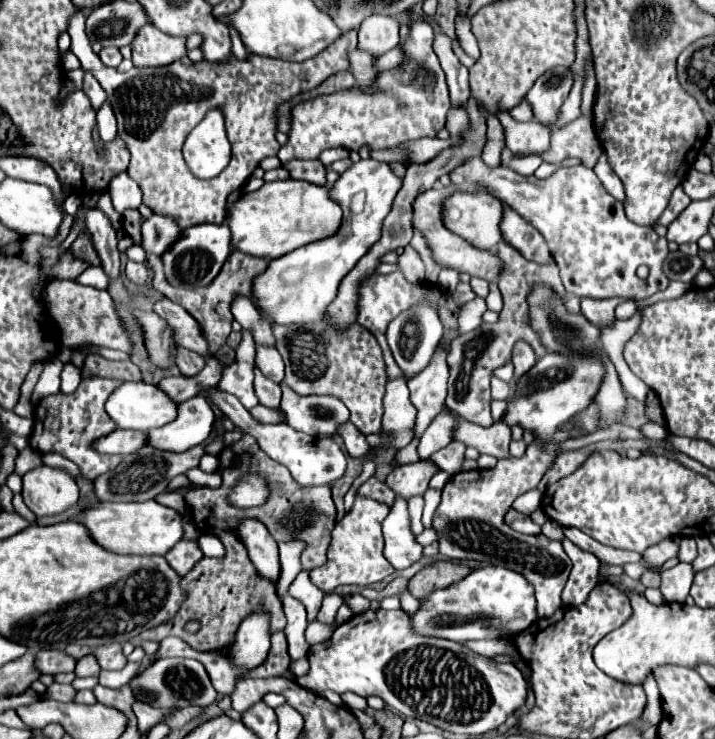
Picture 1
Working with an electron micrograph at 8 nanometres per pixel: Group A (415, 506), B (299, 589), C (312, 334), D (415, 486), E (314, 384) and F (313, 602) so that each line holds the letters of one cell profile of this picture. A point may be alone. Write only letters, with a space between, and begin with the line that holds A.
A
B F
C E
D

